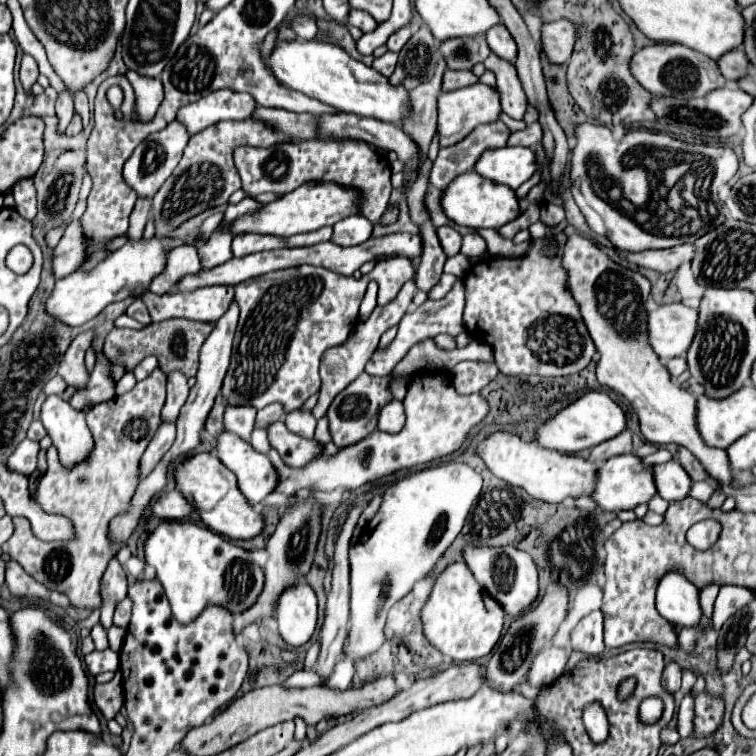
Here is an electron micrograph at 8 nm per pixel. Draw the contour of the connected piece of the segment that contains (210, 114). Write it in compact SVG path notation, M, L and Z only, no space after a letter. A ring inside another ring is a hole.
M216 90L200 102L192 102L178 112L178 120L186 124L190 134L196 134L220 120L246 120L254 114L256 100L250 94L232 90Z

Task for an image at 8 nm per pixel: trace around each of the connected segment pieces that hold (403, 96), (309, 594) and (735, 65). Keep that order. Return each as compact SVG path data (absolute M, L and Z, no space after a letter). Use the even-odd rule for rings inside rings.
M300 38L282 40L274 44L264 64L266 68L270 68L272 76L286 88L330 104L340 112L354 112L392 124L400 124L408 118L408 92L404 88L392 88L388 84L388 78L380 76L374 68L350 58L342 48L334 44L316 40L308 42Z
M294 584L286 588L274 604L278 630L290 646L302 646L312 638L316 630L316 616L316 594L308 584Z
M734 48L734 50L726 52L716 62L718 62L718 68L720 68L722 76L728 82L736 82L740 76L746 76L746 72L748 72L748 58L744 56L742 48Z

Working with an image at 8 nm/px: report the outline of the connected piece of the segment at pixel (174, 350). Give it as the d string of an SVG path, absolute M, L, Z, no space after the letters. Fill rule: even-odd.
M166 320L158 324L148 324L142 330L130 328L114 328L104 342L104 354L110 360L120 360L128 370L132 370L142 358L154 354L162 372L168 370L182 370L187 378L195 377L199 366L199 352L202 342L212 332L212 324L206 322L192 322L192 320Z

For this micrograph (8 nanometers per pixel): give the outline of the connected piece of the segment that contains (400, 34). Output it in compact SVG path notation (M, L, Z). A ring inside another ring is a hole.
M404 26L404 28L396 30L396 32L388 38L388 42L386 42L388 50L390 50L390 52L400 52L400 50L402 50L402 46L410 40L410 36L412 36L410 26Z

